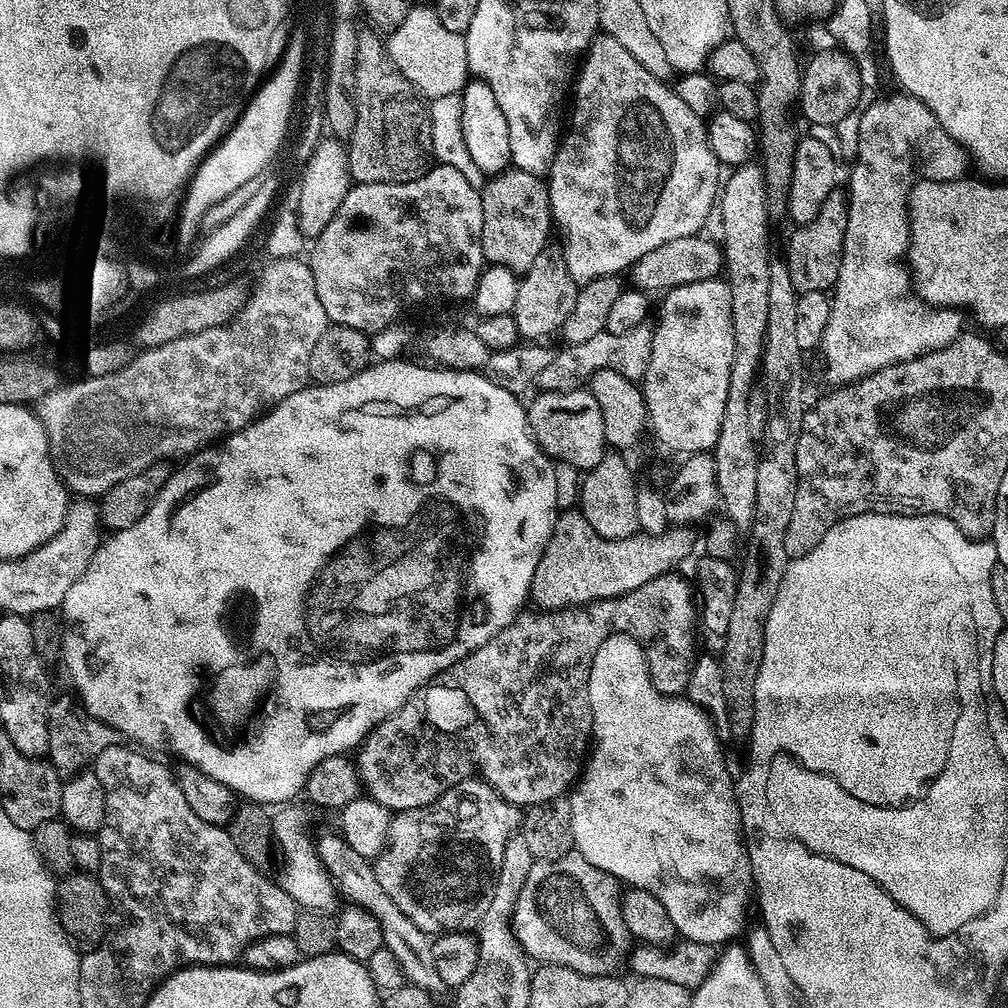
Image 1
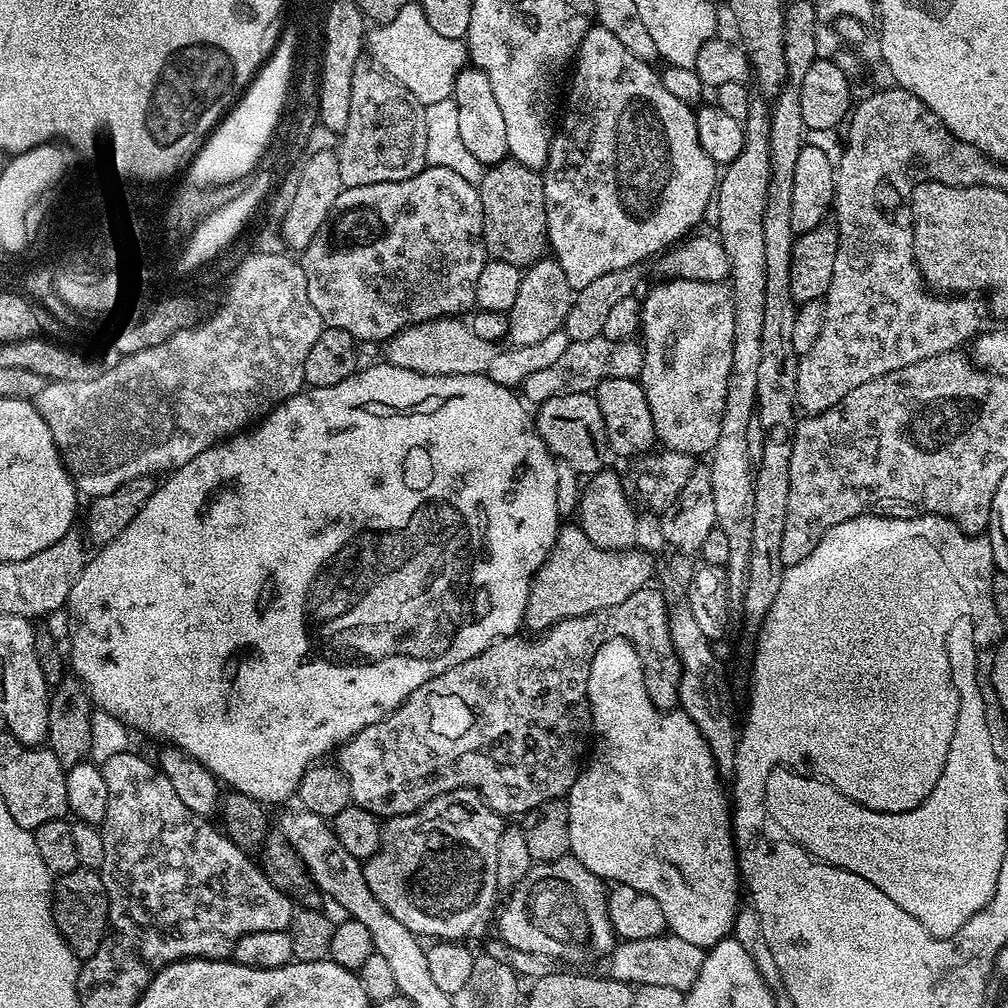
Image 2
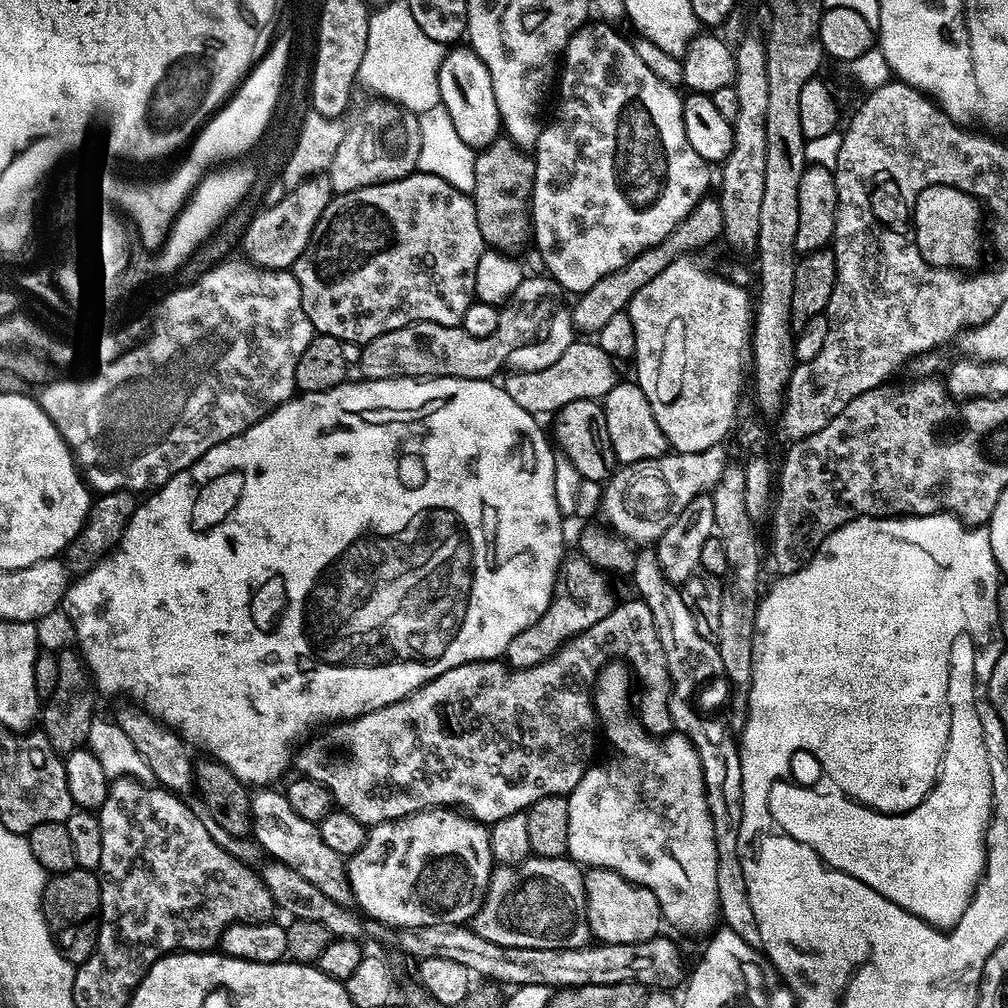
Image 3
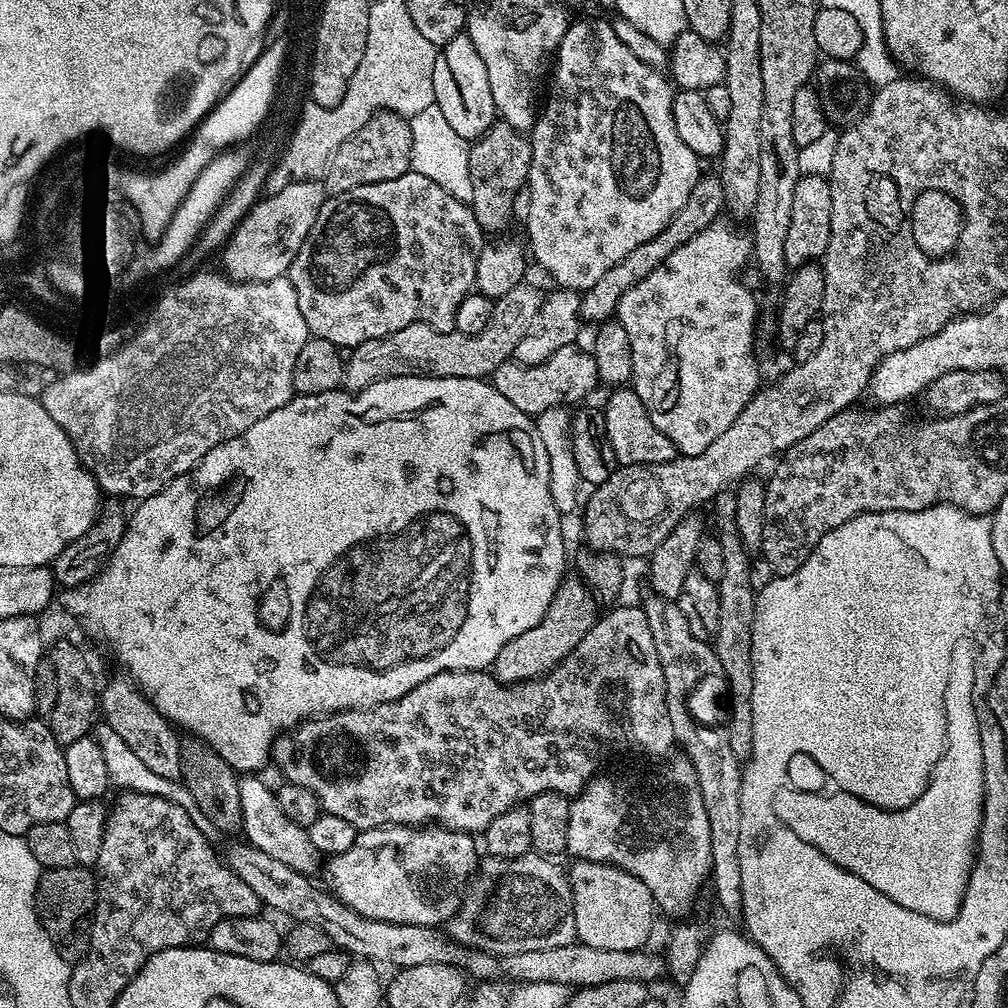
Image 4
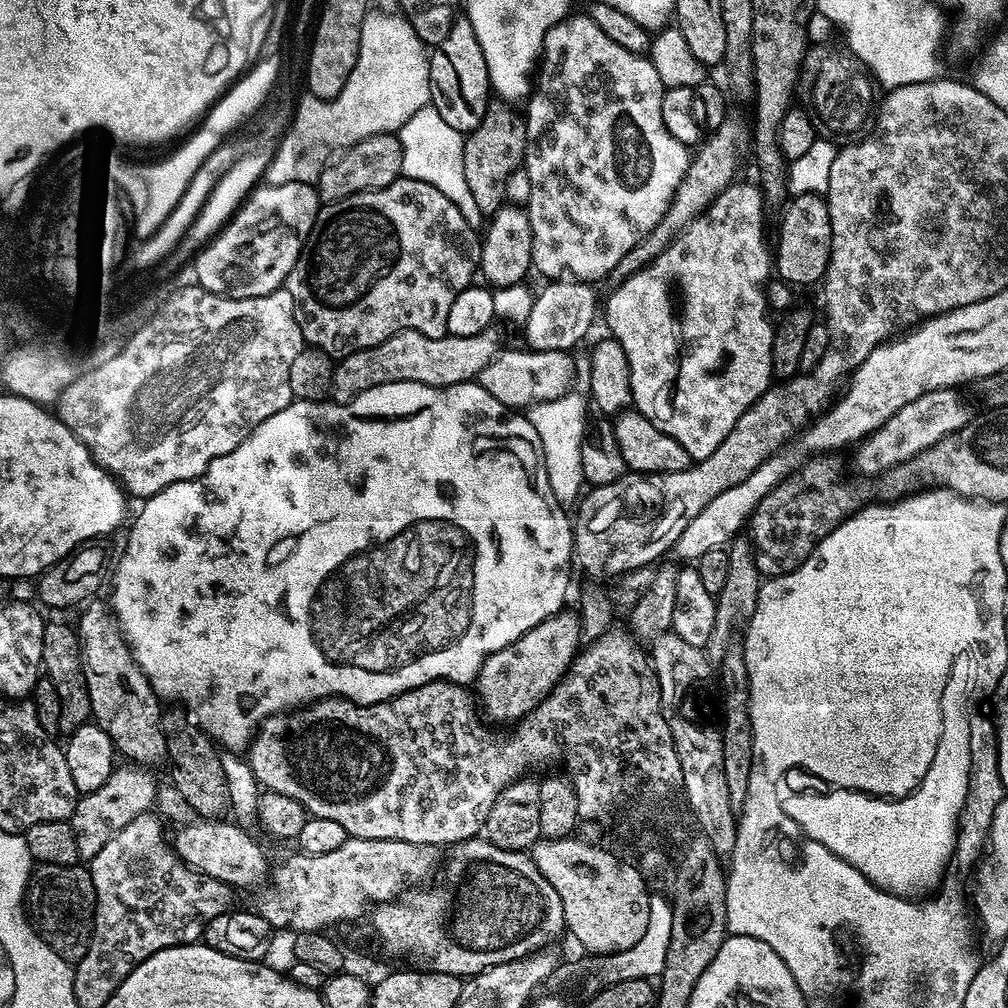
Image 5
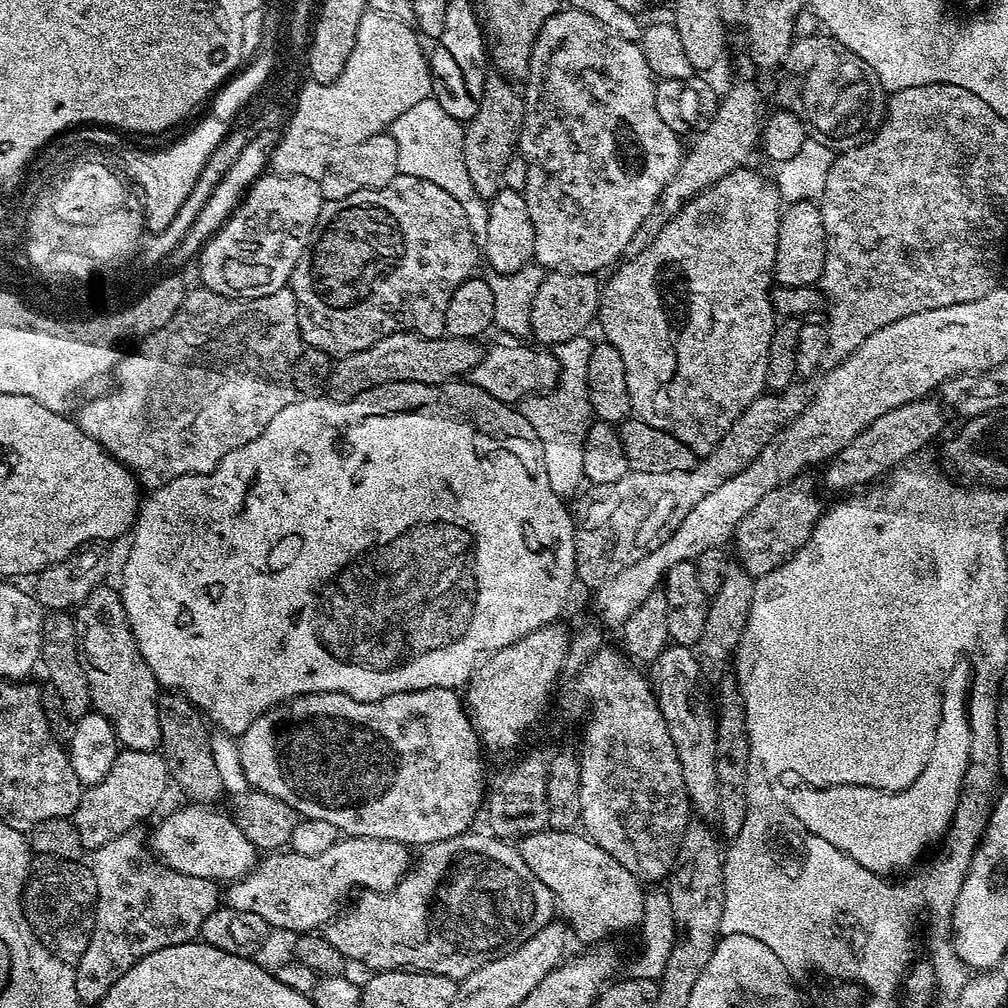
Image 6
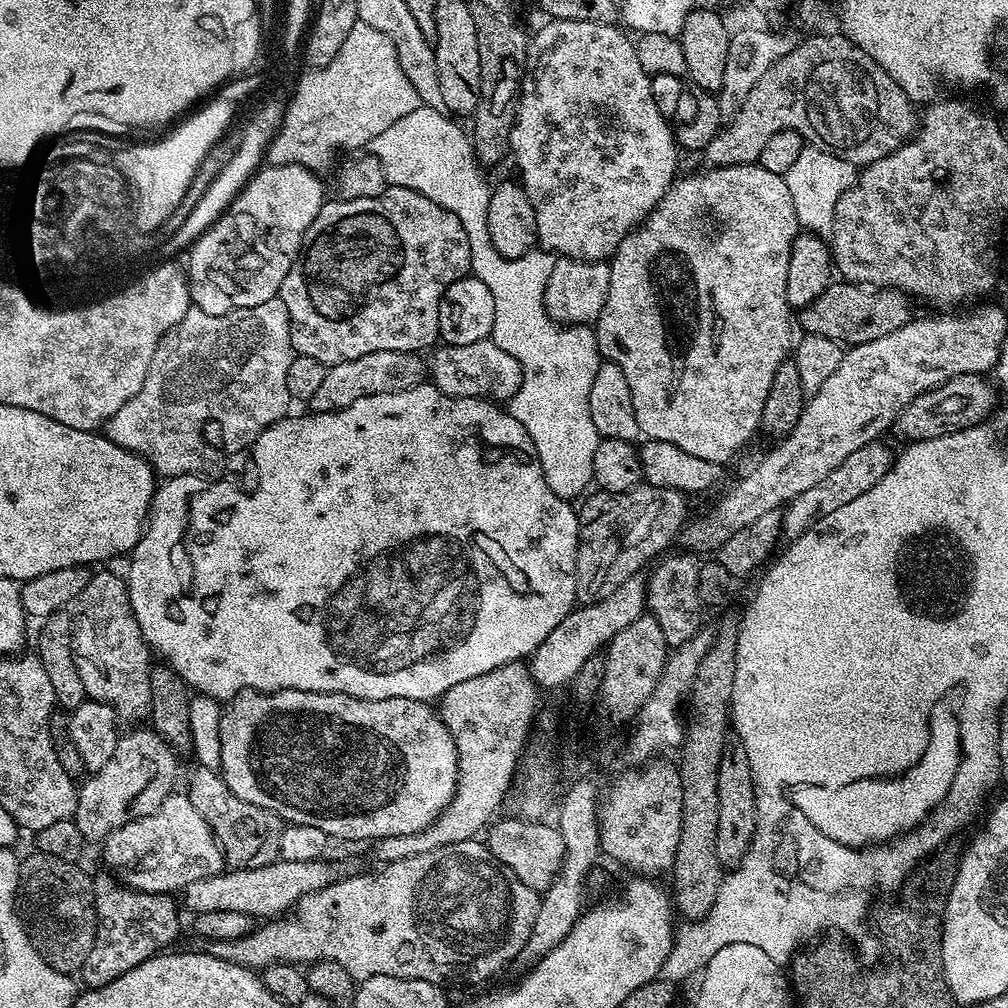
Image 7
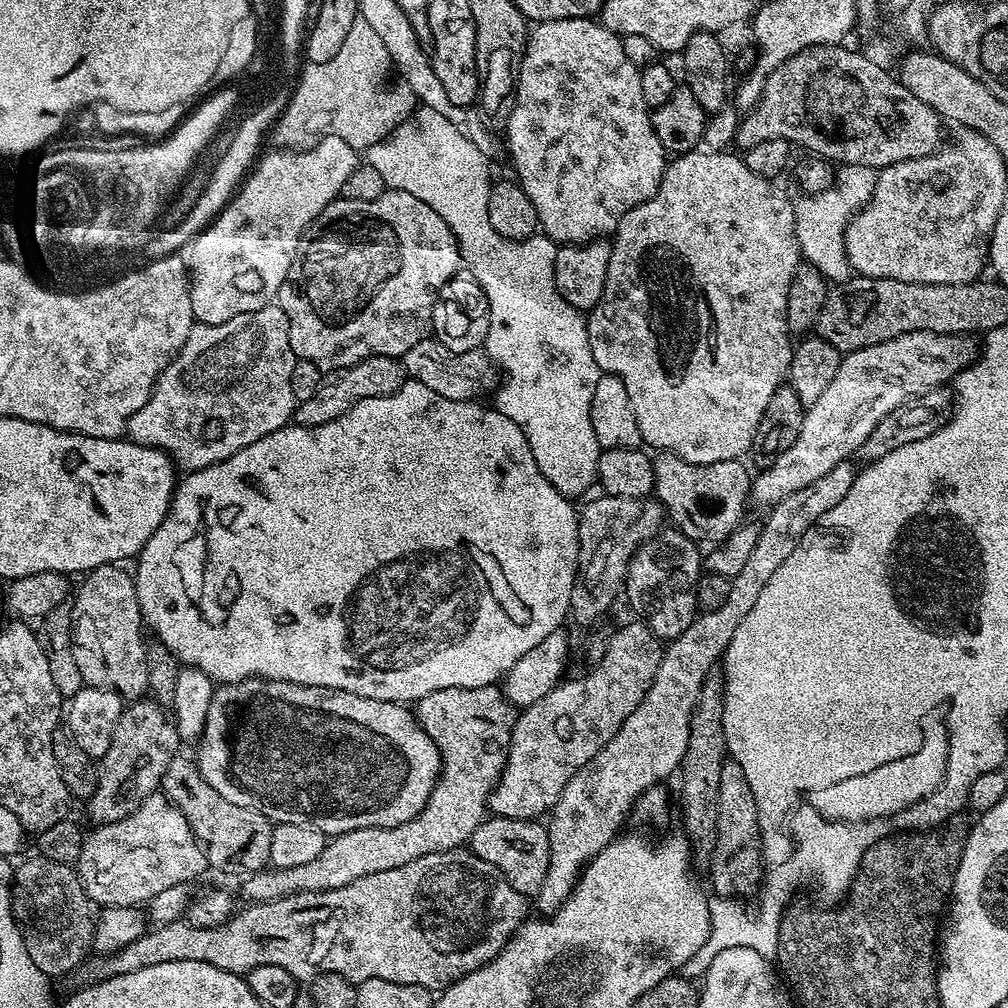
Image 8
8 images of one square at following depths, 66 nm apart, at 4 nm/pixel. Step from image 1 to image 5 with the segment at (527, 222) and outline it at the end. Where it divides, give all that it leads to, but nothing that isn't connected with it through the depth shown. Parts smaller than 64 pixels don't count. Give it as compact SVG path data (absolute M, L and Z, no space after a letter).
M499 98L489 99L488 109L486 110L486 114L482 118L480 125L478 125L473 132L467 133L467 135L464 136L464 169L466 170L466 186L470 186L470 194L474 194L474 202L478 202L478 210L481 214L491 214L501 208L501 206L505 203L504 195L508 192L508 179L510 179L516 171L521 171L524 163L524 152L528 148L528 125L525 117L521 115L521 113L519 116L519 114L512 108L515 107L513 107L511 103L505 102Z

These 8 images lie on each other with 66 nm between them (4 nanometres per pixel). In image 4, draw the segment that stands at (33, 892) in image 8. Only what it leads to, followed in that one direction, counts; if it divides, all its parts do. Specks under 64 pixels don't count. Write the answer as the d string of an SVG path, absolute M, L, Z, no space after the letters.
M73 866L66 869L50 869L47 870L40 877L40 885L36 887L36 915L40 917L40 922L43 924L48 936L53 940L54 946L57 948L58 954L68 963L68 965L75 966L83 960L85 954L88 952L88 946L90 943L90 917L96 910L96 877L87 867Z

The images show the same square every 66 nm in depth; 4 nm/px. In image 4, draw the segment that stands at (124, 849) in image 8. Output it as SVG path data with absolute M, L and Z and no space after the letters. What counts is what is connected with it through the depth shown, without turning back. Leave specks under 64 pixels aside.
M236 844L226 855L228 867L233 868L258 894L260 900L276 912L289 916L289 921L297 924L313 924L326 930L329 941L337 949L354 958L375 962L377 965L393 964L393 969L413 968L423 964L453 964L463 970L469 977L477 976L480 982L492 982L497 979L496 972L516 980L520 984L538 982L556 982L575 986L577 989L594 984L618 982L619 980L642 980L651 982L660 975L665 975L666 960L663 955L652 950L598 950L579 942L566 946L532 950L525 947L523 952L508 952L495 960L488 952L471 952L452 940L447 940L435 927L427 923L394 924L391 920L367 920L353 908L341 903L329 891L323 892L311 884L309 877L292 869L262 850L248 844Z

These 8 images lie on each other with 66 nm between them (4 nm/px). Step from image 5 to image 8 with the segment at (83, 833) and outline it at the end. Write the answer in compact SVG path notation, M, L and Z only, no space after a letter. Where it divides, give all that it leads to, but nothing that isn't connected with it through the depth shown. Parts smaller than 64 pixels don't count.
M150 698L131 701L119 716L118 724L114 728L113 741L110 748L98 762L98 782L94 792L86 800L85 806L91 823L95 825L109 824L128 817L146 800L155 795L169 769L170 762L178 754L182 741L177 734L175 723L169 718L165 709Z

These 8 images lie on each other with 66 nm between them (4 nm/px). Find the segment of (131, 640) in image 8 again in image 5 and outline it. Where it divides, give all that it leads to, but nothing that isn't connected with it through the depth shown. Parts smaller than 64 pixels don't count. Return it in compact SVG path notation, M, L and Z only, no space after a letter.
M93 598L83 605L84 613L78 623L78 635L82 641L86 690L90 690L92 720L99 728L110 734L112 745L136 766L164 764L168 758L166 734L160 725L162 701L150 686L146 674L124 641L116 613L100 598Z

